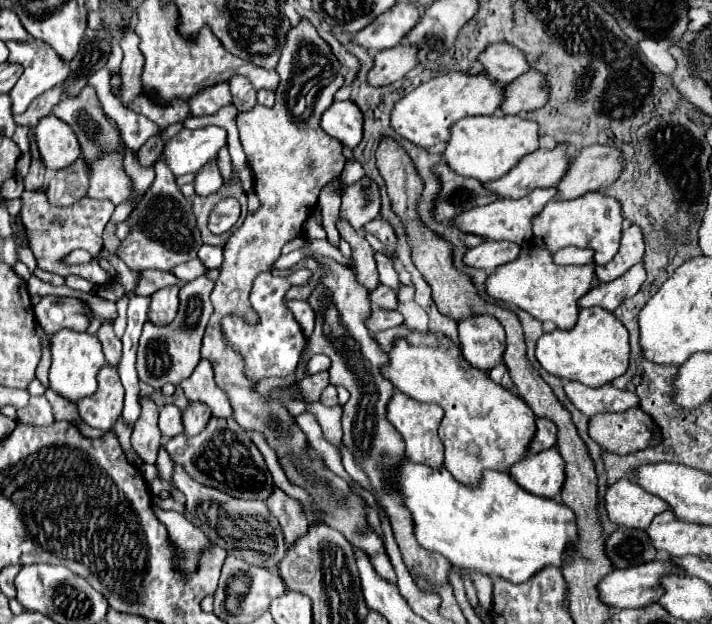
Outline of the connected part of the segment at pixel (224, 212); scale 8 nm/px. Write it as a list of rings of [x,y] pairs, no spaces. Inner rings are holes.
[[[224,197],[212,209],[212,213],[208,217],[208,229],[214,235],[226,233],[228,229],[234,227],[234,223],[238,221],[238,217],[240,217],[240,203],[234,197]]]

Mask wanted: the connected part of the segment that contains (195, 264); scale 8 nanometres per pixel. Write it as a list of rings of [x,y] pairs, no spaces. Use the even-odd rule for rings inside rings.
[[[196,257],[196,259],[192,259],[192,261],[188,261],[188,263],[180,263],[180,267],[174,267],[174,271],[172,271],[180,281],[184,281],[184,283],[188,283],[188,281],[194,281],[196,277],[202,277],[202,275],[206,275],[208,273],[208,269],[204,267],[204,263]]]

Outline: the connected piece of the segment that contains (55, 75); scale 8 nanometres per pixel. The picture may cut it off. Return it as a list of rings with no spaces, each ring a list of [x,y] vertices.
[[[30,39],[30,41],[6,41],[6,47],[10,49],[8,61],[16,61],[24,67],[22,77],[18,79],[18,83],[14,85],[14,89],[10,91],[12,97],[12,111],[14,115],[22,115],[28,105],[32,103],[32,99],[36,99],[38,95],[42,95],[46,89],[54,87],[56,83],[62,83],[64,79],[70,77],[70,65],[60,59],[60,55],[56,55],[56,51],[52,51],[52,47],[48,47],[48,43],[40,41],[40,39]]]

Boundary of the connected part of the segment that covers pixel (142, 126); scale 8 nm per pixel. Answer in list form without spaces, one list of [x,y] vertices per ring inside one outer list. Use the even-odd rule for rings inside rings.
[[[98,69],[96,73],[92,73],[88,77],[88,83],[96,89],[102,109],[118,123],[126,147],[130,147],[136,153],[152,135],[158,135],[160,129],[154,127],[154,123],[150,119],[136,115],[136,113],[128,111],[126,107],[122,107],[122,103],[110,93],[110,87],[106,85],[108,79],[110,79],[110,71]]]

